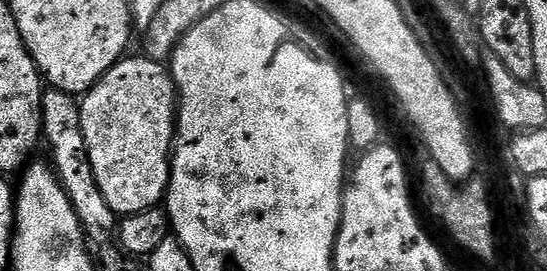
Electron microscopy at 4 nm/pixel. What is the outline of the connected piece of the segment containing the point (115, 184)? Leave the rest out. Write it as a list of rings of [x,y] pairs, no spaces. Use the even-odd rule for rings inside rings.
[[[146,55],[126,56],[94,83],[92,89],[80,98],[79,104],[87,155],[103,199],[118,215],[158,208],[169,192],[169,170],[177,132],[179,98],[172,72],[162,62],[153,61]]]

